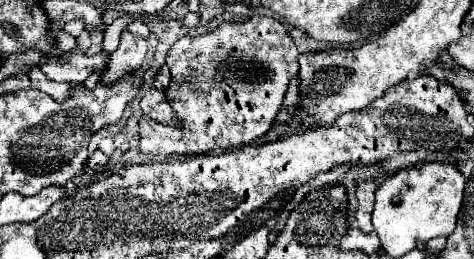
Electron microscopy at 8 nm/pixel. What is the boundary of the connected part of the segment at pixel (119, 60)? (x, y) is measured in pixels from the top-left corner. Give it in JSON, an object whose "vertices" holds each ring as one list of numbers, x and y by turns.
{"vertices":[[123,31,121,33,121,45,119,49,111,55,111,63,109,63,109,69,103,73,103,81,109,81,113,83,115,79,127,75,127,73,133,73,135,69,139,69,143,65,143,59,145,59,145,53,147,53,147,43,143,37,139,35,133,35,129,31]]}

